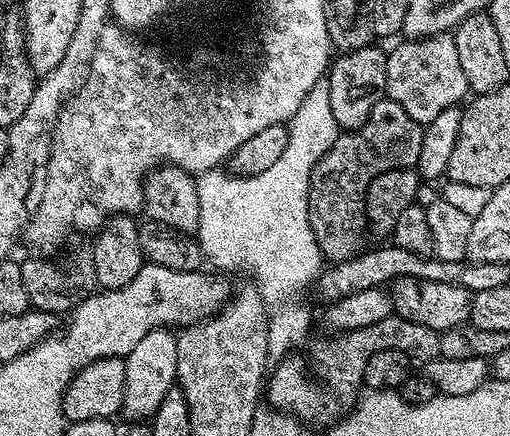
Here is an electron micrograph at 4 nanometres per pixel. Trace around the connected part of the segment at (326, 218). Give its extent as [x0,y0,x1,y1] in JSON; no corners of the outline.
[308,99,423,262]

